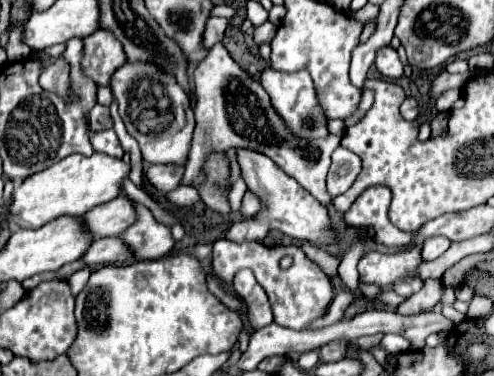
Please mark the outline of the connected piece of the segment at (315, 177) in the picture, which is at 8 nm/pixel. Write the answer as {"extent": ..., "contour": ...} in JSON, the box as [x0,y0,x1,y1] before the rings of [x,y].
{"extent":[182,43,342,207],"contour":[[[222,43],[210,49],[208,57],[194,69],[192,79],[198,99],[194,109],[196,131],[186,159],[186,173],[182,185],[192,185],[194,181],[202,181],[200,169],[210,149],[226,151],[230,147],[246,147],[268,155],[284,173],[294,177],[324,207],[332,205],[334,197],[326,191],[326,175],[330,167],[330,155],[340,145],[342,137],[330,135],[326,139],[314,139],[314,141],[294,137],[272,109],[270,97],[262,89],[262,85],[250,79],[250,75],[238,67],[238,63],[230,57],[228,49]]]}

